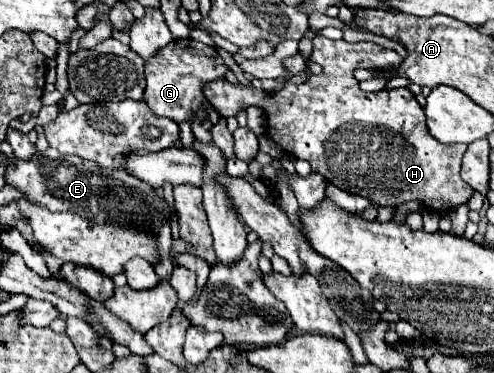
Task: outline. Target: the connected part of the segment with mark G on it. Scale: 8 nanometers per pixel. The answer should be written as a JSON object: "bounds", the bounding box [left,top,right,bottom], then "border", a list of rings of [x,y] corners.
{"bounds":[145,39,227,123],"border":[[[193,39],[171,41],[167,47],[159,49],[159,55],[155,55],[155,59],[149,59],[145,63],[145,75],[147,75],[145,101],[153,113],[161,117],[169,117],[177,123],[185,119],[191,121],[193,111],[197,111],[199,117],[205,119],[207,111],[201,103],[205,97],[203,85],[225,77],[225,73],[227,73],[227,67],[213,47],[207,47]]]}

